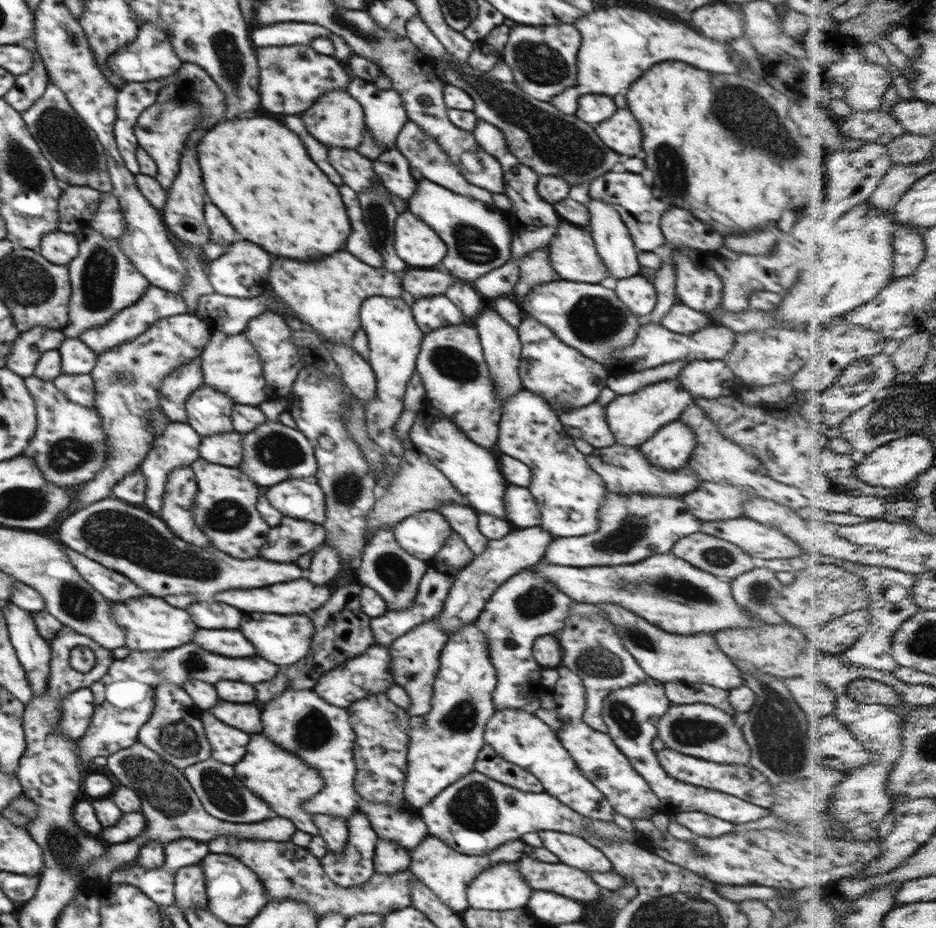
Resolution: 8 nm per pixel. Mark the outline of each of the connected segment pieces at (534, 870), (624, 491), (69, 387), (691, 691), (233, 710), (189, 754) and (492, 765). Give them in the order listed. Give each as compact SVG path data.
M522 858L518 862L518 870L530 888L556 892L578 902L596 900L596 896L602 896L603 893L600 892L601 887L594 884L590 874L566 864L546 864L532 858Z
M614 444L606 448L593 448L591 454L585 456L590 468L597 472L604 481L608 493L620 495L650 495L676 497L692 492L698 486L698 476L686 464L675 471L663 470L652 464L639 447L628 447Z
M91 373L61 374L53 383L68 400L86 408L95 408L95 382Z
M677 680L665 683L665 693L672 705L709 704L732 714L734 719L737 715L737 710L730 704L728 690L723 688Z
M217 702L216 706L211 708L211 713L224 720L224 724L240 728L248 734L260 733L262 730L262 710L258 710L252 704L232 704L232 702Z
M162 681L155 686L155 703L148 722L139 730L137 740L157 752L164 761L184 770L191 764L211 758L211 746L208 742L203 722L200 720L204 710L196 707L192 697L177 684Z
M489 744L477 756L474 771L524 792L542 792L542 783L531 772L504 760Z

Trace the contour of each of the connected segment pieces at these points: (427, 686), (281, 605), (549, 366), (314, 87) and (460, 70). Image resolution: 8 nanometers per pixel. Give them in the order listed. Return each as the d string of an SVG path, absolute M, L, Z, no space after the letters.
M439 614L424 624L417 624L412 631L394 640L389 646L391 651L391 673L395 684L402 686L410 697L411 704L406 710L410 717L422 716L431 709L433 684L439 669L439 658L444 645L448 643L444 627L439 623Z
M300 577L294 582L274 584L270 588L258 588L258 590L228 590L222 594L216 594L214 600L226 602L234 608L240 608L244 612L270 612L270 614L312 614L316 608L320 608L330 598L332 588L327 585L315 585L307 577Z
M527 314L517 331L521 340L519 375L524 388L541 396L557 414L558 410L580 408L597 400L600 391L607 386L609 369L564 344L551 328Z
M284 46L284 48L256 48L260 66L260 98L262 106L274 114L298 114L308 110L320 96L342 90L347 92L352 82L348 69L333 57L322 55L311 46Z
M419 13L410 20L405 26L406 37L435 64L436 68L439 68L438 64L447 60L449 67L444 67L445 84L450 86L456 86L461 90L464 90L470 98L474 101L473 113L479 120L483 120L488 124L494 124L496 128L500 128L504 132L504 138L506 144L508 144L508 150L520 160L520 164L524 166L530 166L534 172L538 172L540 176L562 176L568 184L584 184L584 182L590 182L606 172L610 172L614 168L616 162L622 162L624 156L616 154L614 150L610 150L608 146L604 146L600 142L600 138L596 136L594 128L586 122L580 122L576 116L566 116L566 114L560 114L552 104L548 102L542 102L538 99L530 98L522 90L519 90L512 82L500 82L496 80L492 74L482 72L476 68L472 68L470 65L458 65L452 61L452 55L450 55L444 45L438 41L438 38L434 37L434 34L430 32L428 26L422 21Z

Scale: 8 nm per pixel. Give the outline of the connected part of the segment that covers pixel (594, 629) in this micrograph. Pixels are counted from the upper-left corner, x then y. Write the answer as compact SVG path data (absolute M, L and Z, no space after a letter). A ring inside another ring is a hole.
M586 602L572 604L572 610L564 623L564 629L554 634L561 646L562 665L575 672L582 679L585 688L586 708L583 710L583 721L598 732L607 733L608 729L601 720L604 699L611 692L638 684L650 679L636 659L623 647L620 638L616 636L616 625L611 623L608 615L600 607Z

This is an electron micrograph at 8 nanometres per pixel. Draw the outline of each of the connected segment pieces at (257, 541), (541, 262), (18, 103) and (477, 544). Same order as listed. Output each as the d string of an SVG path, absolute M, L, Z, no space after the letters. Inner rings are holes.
M202 458L191 464L198 492L194 503L196 527L208 537L212 546L234 558L256 558L264 544L269 525L258 516L257 501L263 490L237 467L209 463Z
M547 247L529 252L518 261L519 281L514 285L513 298L521 302L531 291L544 283L559 281L560 275L552 268Z
M35 38L26 39L22 46L32 50L34 55L32 68L27 73L15 76L14 87L3 97L19 113L27 111L42 97L49 84L45 64L36 50Z
M442 504L438 512L447 520L449 526L464 540L468 548L475 554L480 554L489 542L478 528L478 513L468 505Z

